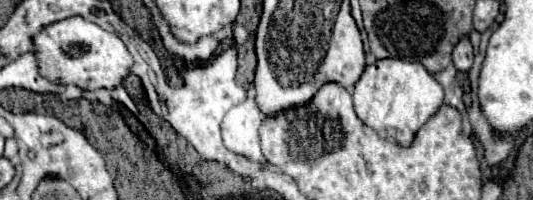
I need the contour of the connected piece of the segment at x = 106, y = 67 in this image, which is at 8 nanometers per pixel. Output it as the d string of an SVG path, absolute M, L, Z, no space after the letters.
M69 17L45 27L33 43L37 47L41 73L51 81L63 81L85 91L97 91L101 87L113 89L121 85L131 73L133 57L123 41L115 33L105 31L83 17Z

